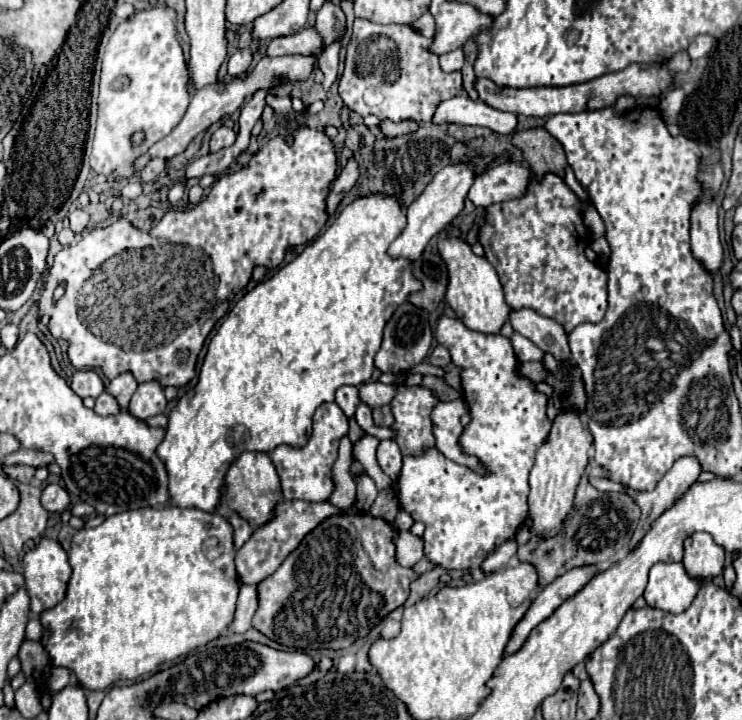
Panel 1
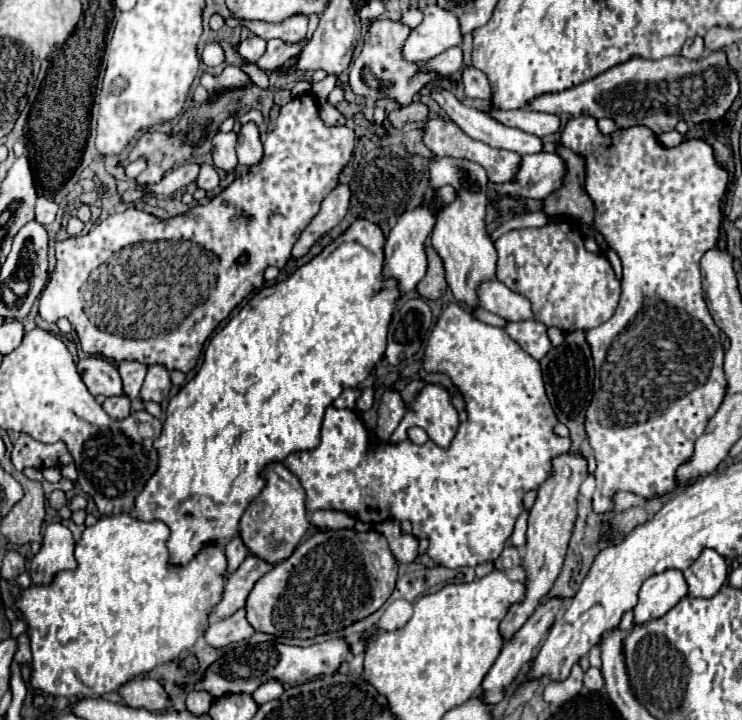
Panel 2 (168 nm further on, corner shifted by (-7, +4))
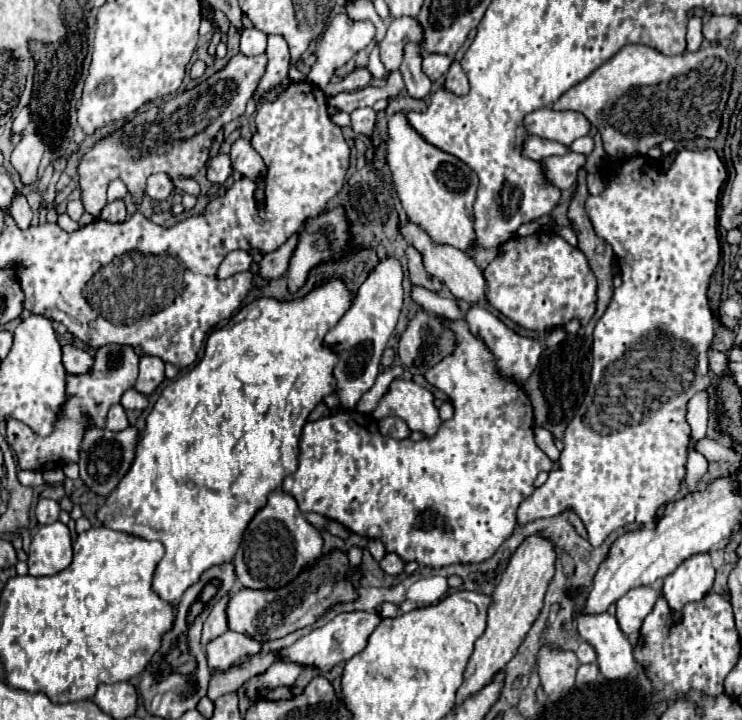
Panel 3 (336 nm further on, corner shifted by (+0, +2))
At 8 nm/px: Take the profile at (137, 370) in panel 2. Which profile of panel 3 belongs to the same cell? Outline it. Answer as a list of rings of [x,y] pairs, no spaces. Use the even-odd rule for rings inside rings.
[[[104,345],[94,351],[94,365],[84,375],[66,373],[66,391],[68,403],[64,403],[64,411],[60,411],[60,419],[54,423],[54,431],[48,437],[36,435],[28,425],[18,419],[6,421],[6,439],[16,455],[20,469],[32,471],[48,471],[62,469],[68,463],[78,459],[80,443],[84,441],[84,431],[94,423],[96,427],[106,425],[108,409],[120,401],[122,393],[134,387],[138,375],[140,357],[128,345]]]

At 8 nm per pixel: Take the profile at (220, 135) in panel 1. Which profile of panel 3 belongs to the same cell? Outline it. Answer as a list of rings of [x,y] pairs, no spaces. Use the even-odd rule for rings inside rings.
[[[218,153],[214,159],[210,159],[210,165],[208,165],[208,181],[210,183],[218,183],[222,185],[232,173],[232,165],[230,165],[230,157],[224,155],[224,153]]]

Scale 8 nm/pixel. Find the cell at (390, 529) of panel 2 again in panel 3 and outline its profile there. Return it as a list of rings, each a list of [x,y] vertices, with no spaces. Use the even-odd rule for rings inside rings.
[[[394,553],[384,555],[384,559],[380,561],[380,567],[382,567],[382,571],[386,571],[386,573],[392,575],[392,577],[404,573],[404,563],[402,563],[402,559],[400,559],[398,555],[394,555]]]

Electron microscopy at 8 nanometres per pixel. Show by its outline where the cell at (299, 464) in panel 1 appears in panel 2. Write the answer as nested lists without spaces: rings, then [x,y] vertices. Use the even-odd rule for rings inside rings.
[[[451,303],[441,313],[429,337],[423,367],[425,371],[447,373],[461,391],[467,405],[469,419],[459,425],[449,449],[441,449],[433,441],[423,445],[415,445],[411,441],[397,445],[379,443],[371,449],[369,433],[357,413],[329,405],[325,411],[321,443],[311,451],[291,453],[283,465],[301,481],[305,489],[307,513],[315,513],[319,509],[337,509],[347,511],[367,523],[409,519],[417,539],[429,537],[427,555],[437,565],[457,569],[495,561],[501,555],[519,513],[523,511],[523,495],[531,489],[537,489],[549,477],[551,459],[565,453],[571,447],[571,439],[553,431],[557,417],[547,399],[539,363],[515,341],[511,341],[505,329],[475,319],[473,313],[465,311],[465,307],[457,303]]]

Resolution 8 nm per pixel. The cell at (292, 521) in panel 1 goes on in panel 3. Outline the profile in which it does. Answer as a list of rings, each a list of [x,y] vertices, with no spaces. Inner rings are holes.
[[[228,595],[222,599],[222,601],[218,601],[216,605],[214,605],[214,609],[210,611],[210,615],[208,615],[208,619],[204,621],[204,629],[202,629],[202,647],[206,647],[212,639],[216,639],[216,637],[220,637],[222,633],[226,633],[228,631],[228,623],[226,623],[226,605],[228,605]]]

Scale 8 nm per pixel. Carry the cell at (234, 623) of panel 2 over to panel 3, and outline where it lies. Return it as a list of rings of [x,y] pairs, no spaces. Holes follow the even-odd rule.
[[[226,631],[224,635],[220,635],[218,639],[210,641],[206,647],[206,657],[208,657],[208,665],[216,671],[224,671],[230,665],[234,665],[238,659],[246,657],[246,655],[256,655],[262,651],[262,643],[236,633],[236,631]]]

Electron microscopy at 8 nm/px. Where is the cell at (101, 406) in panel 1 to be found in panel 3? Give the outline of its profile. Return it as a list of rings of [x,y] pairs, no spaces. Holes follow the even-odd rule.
[[[114,405],[108,411],[108,419],[106,419],[106,427],[110,431],[124,431],[124,427],[128,427],[128,419],[126,419],[126,411],[122,405]]]

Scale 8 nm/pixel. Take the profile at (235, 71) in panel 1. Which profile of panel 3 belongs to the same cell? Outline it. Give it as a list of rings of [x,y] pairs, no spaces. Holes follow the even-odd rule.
[[[244,29],[240,37],[240,51],[244,55],[260,55],[266,51],[266,35],[258,29]]]

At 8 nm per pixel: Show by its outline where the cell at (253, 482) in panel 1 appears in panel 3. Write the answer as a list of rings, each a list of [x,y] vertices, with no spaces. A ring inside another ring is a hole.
[[[272,491],[268,505],[260,509],[250,521],[244,541],[234,557],[236,579],[246,589],[276,589],[292,583],[304,567],[310,567],[324,555],[324,539],[320,531],[310,525],[302,511],[298,509],[296,499],[284,491]]]

